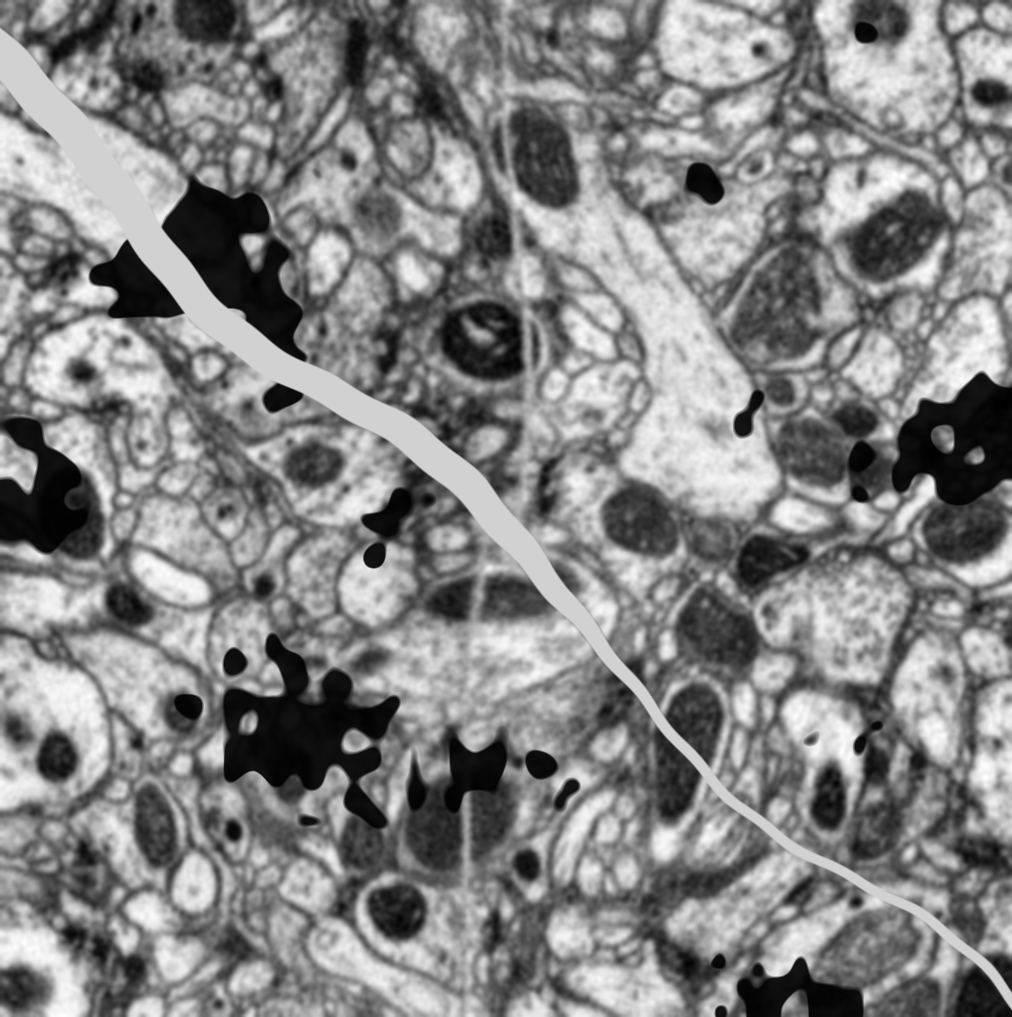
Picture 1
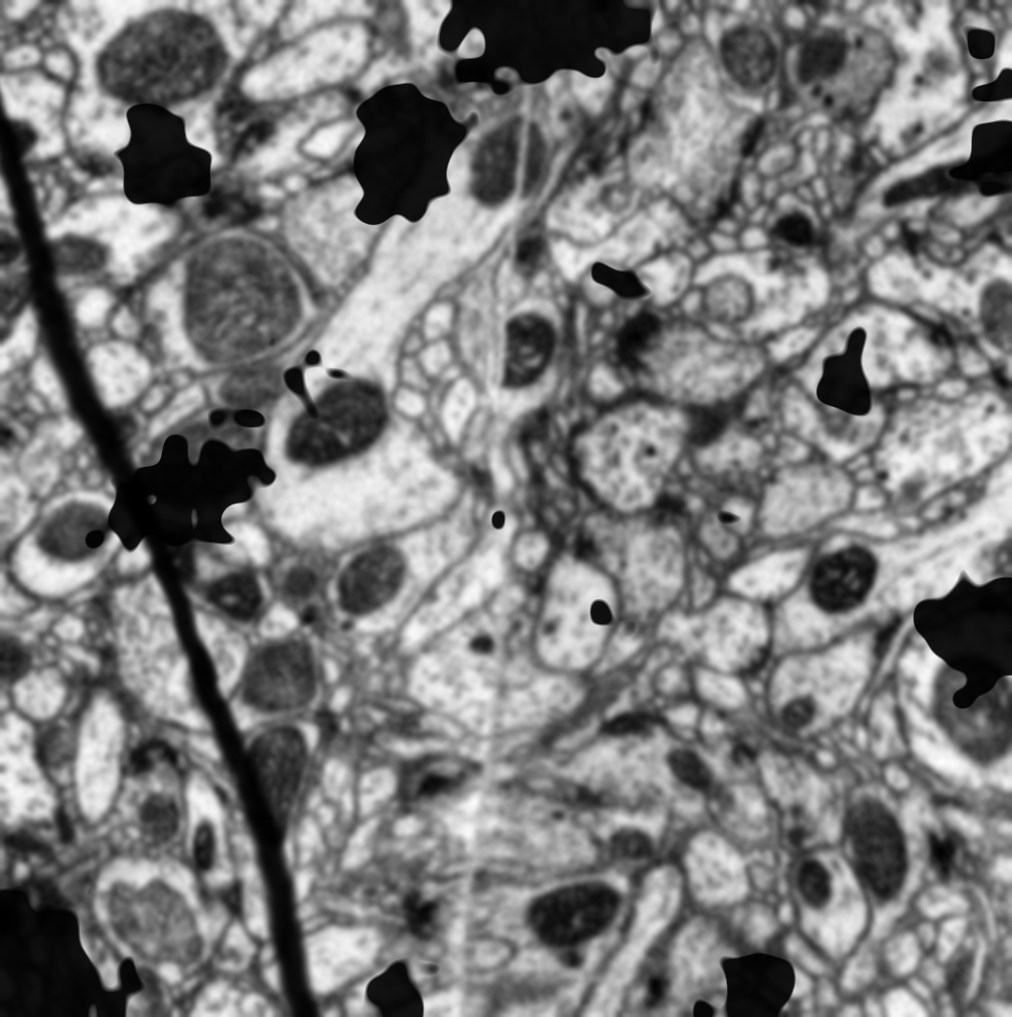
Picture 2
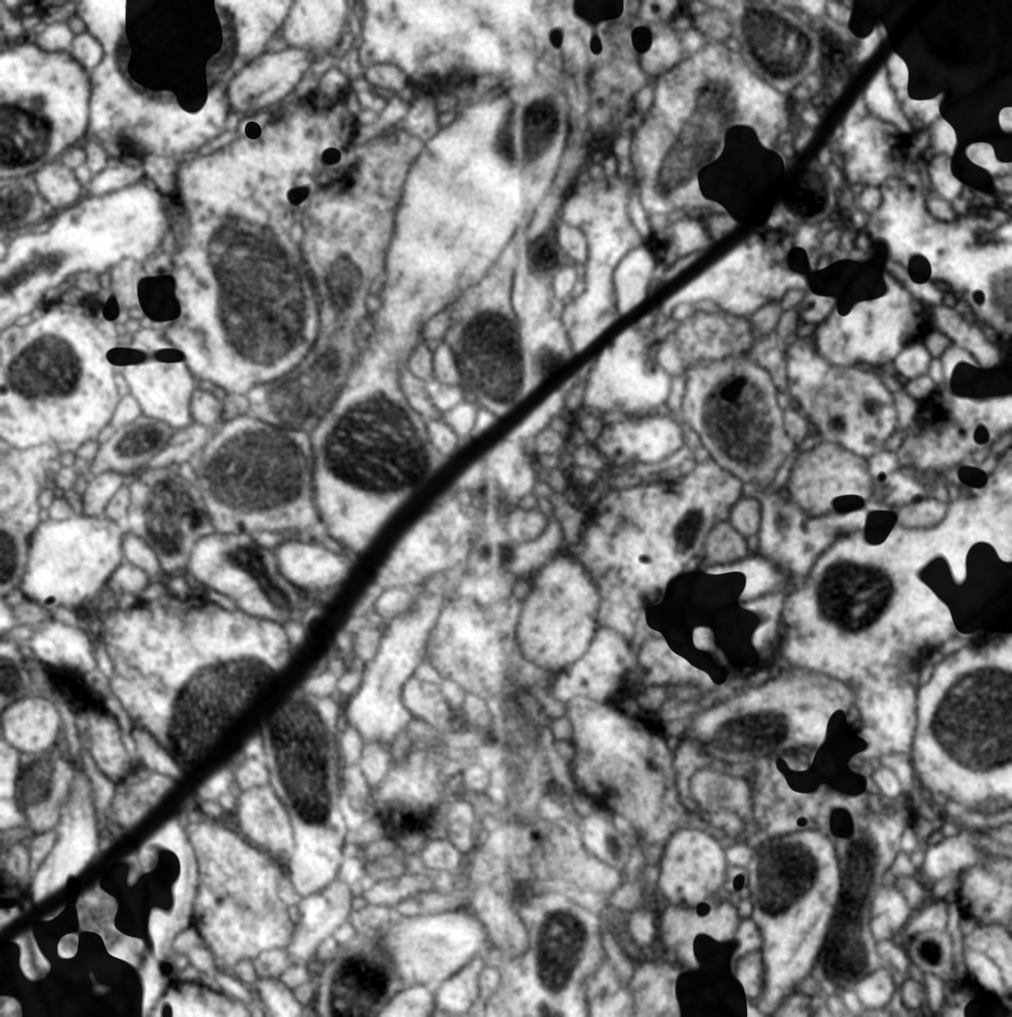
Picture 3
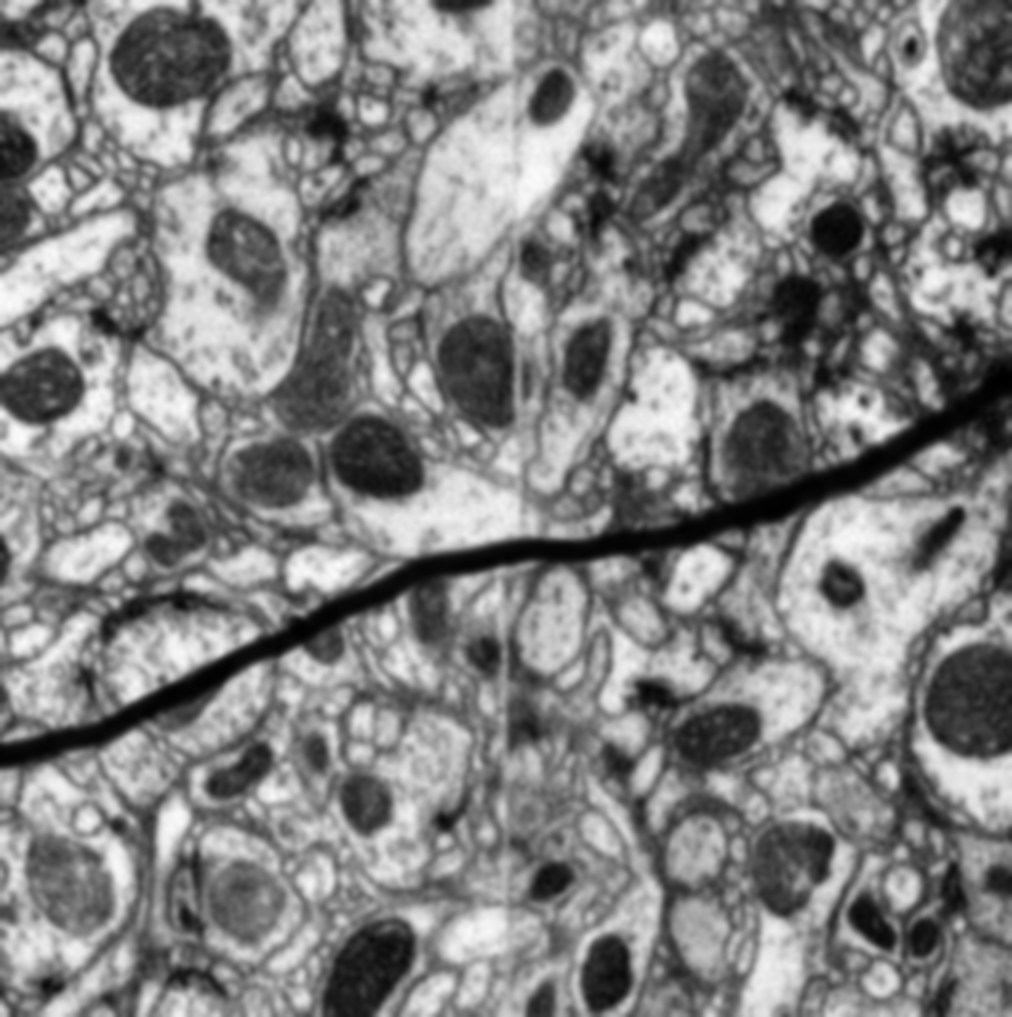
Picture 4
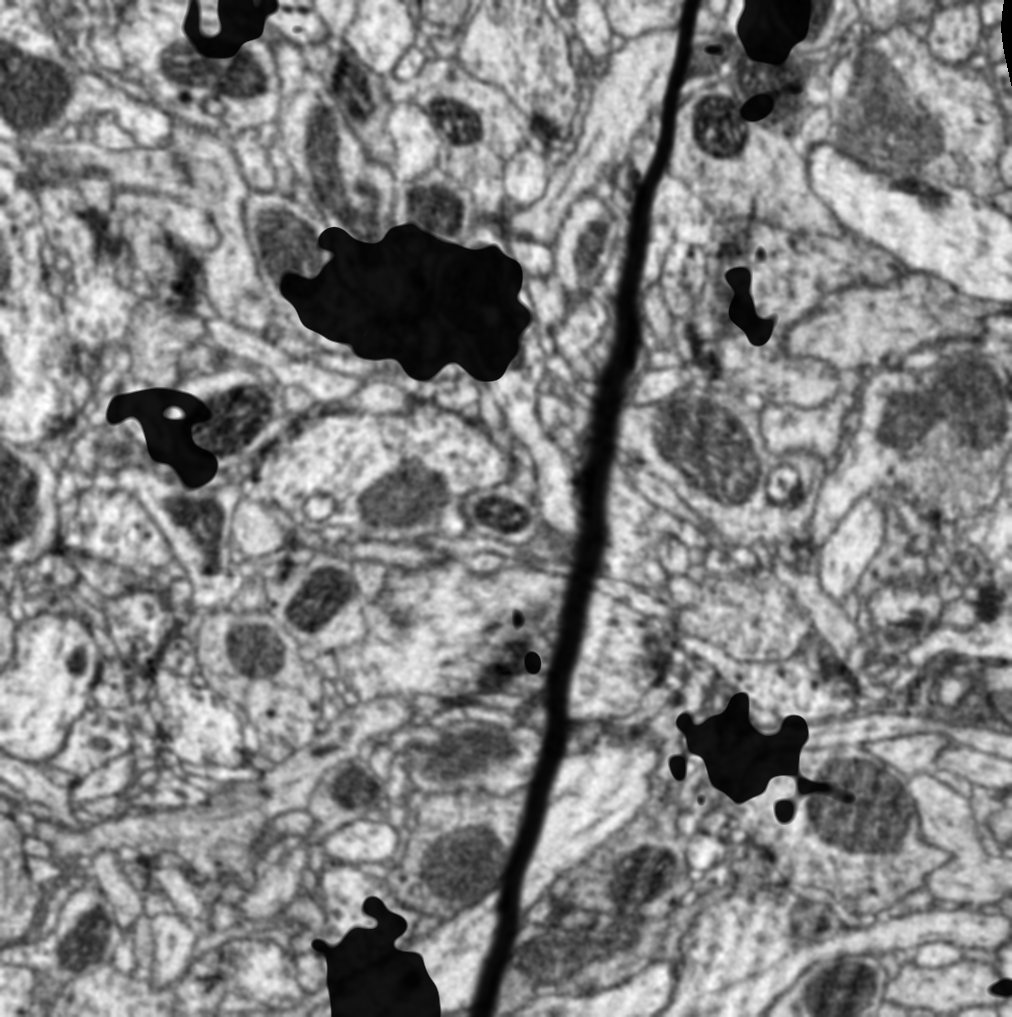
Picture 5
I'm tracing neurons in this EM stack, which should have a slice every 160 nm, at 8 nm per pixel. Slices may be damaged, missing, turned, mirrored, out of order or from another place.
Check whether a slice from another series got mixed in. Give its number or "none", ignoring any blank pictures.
5

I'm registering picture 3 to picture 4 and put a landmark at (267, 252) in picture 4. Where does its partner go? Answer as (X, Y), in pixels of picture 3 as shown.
(271, 247)

